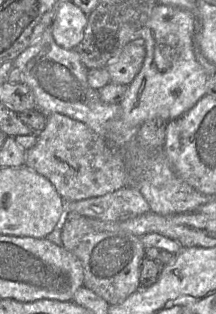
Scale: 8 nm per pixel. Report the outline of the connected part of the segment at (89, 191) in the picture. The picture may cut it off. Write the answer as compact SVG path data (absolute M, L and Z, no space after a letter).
M60 113L47 114L46 126L38 133L37 143L26 151L25 165L46 177L65 202L103 196L127 185L125 162L120 151L86 124Z

